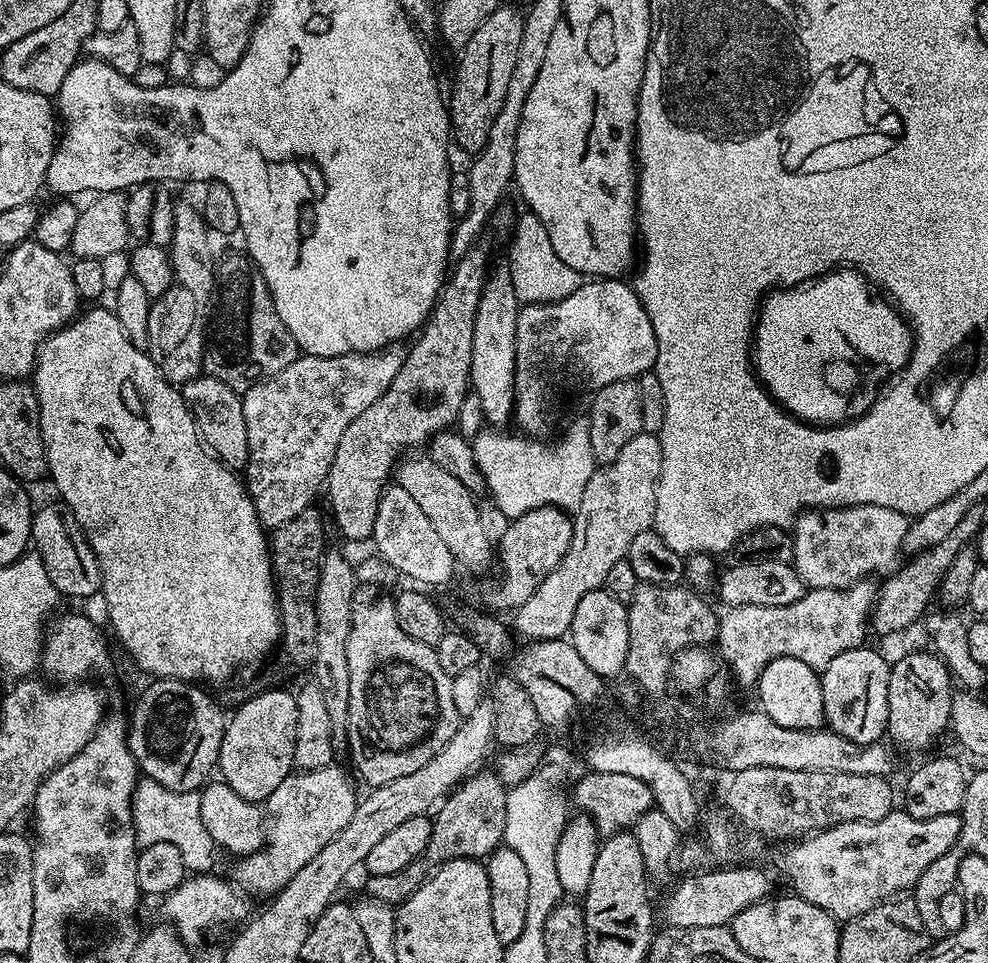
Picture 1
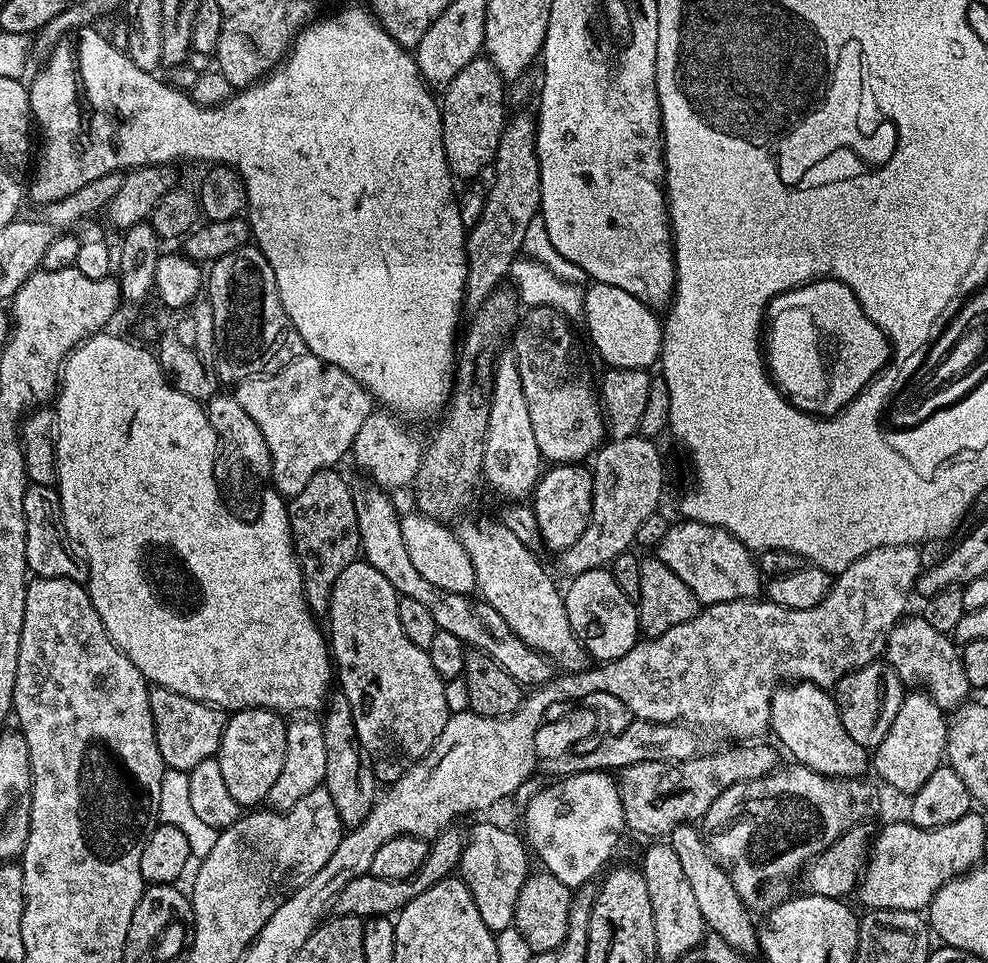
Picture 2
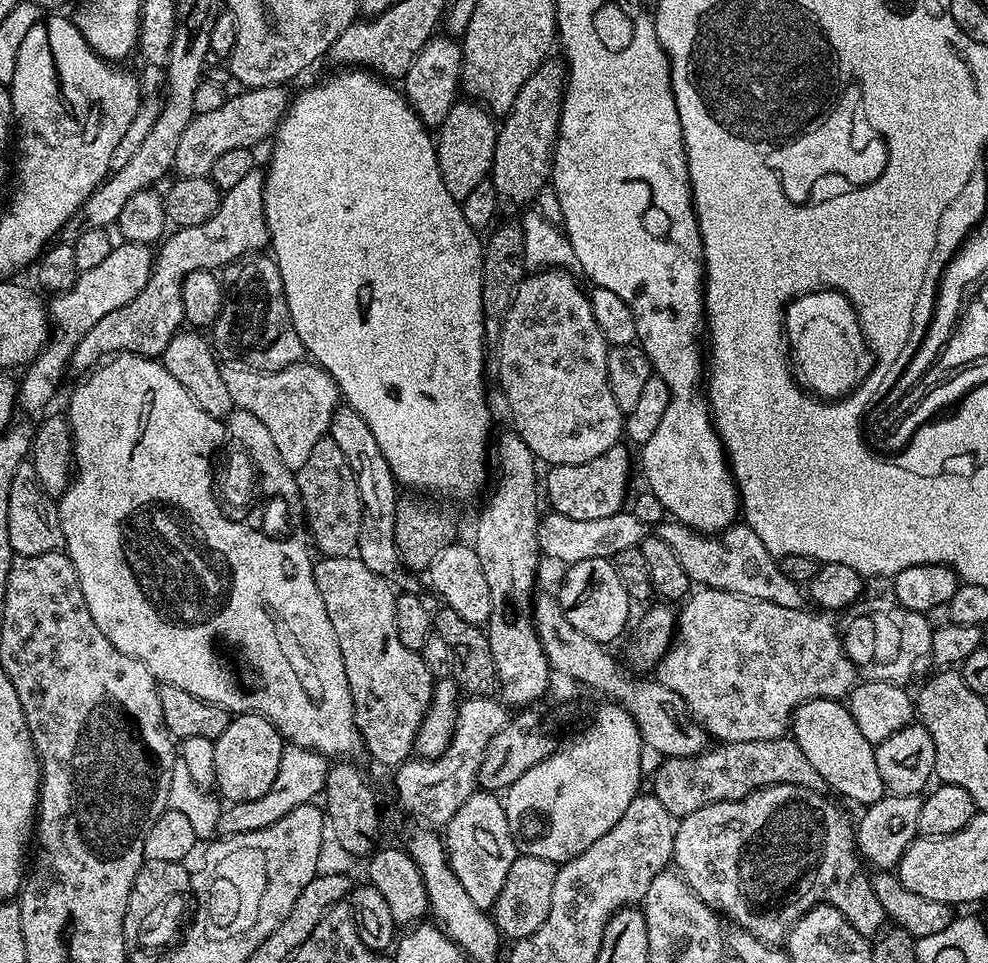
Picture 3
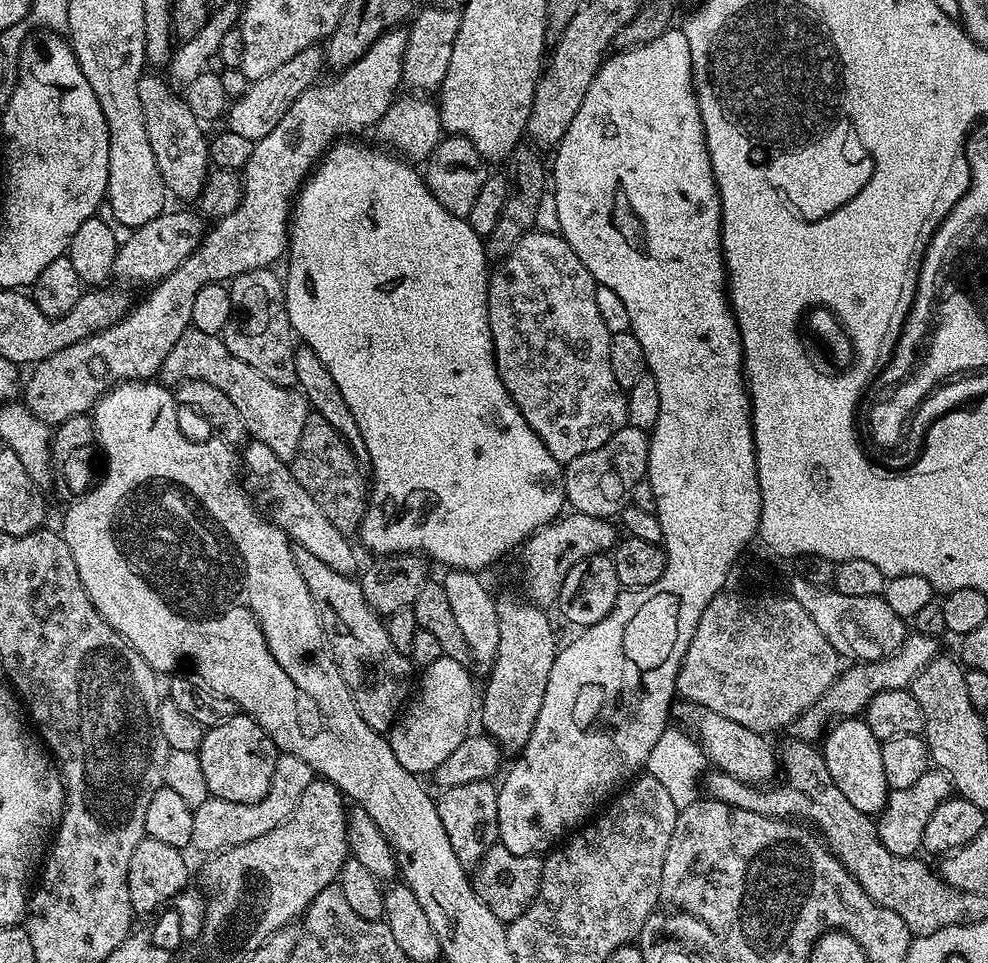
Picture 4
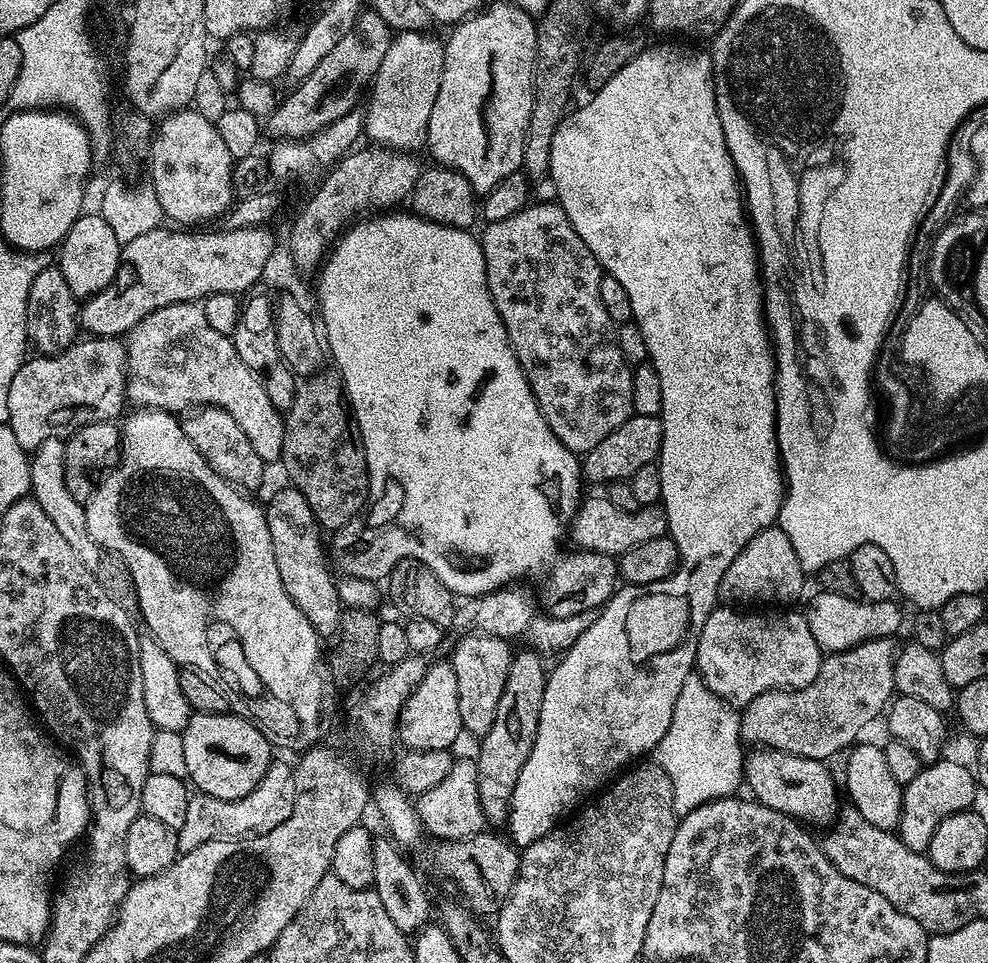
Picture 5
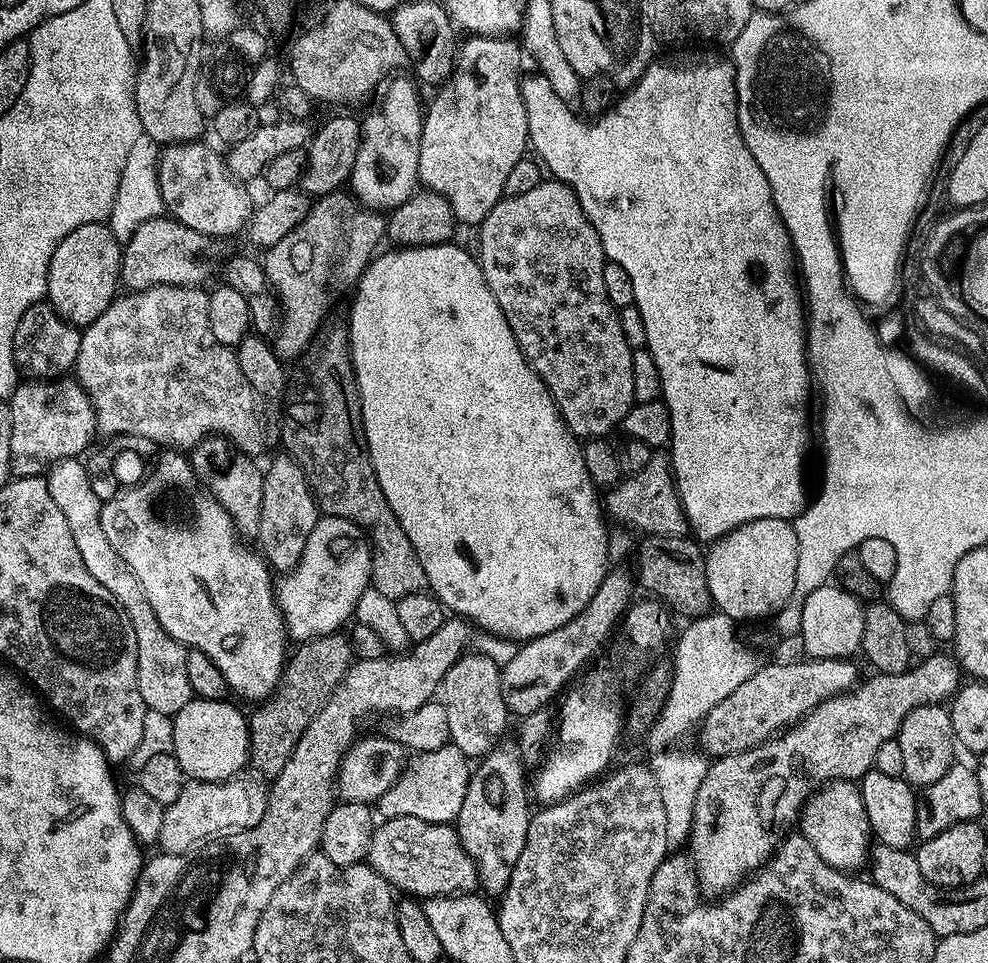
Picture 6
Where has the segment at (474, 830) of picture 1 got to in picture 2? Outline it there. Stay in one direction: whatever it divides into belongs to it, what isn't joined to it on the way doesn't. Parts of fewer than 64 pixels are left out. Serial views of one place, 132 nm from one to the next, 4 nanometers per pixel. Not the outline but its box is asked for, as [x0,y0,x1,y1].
[331,826,466,918]

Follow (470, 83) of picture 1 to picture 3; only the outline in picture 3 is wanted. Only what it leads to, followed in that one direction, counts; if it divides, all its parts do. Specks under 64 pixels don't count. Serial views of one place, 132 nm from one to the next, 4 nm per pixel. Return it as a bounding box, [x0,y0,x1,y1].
[436,102,498,201]

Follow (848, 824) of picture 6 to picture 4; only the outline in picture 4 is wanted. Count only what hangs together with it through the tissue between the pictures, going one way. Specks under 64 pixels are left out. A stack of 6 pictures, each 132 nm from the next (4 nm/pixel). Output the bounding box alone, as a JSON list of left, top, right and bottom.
[675,702,778,785]

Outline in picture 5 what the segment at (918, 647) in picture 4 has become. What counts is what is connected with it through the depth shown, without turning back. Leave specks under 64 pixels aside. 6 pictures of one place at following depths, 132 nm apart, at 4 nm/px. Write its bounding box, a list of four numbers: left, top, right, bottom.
[739,636,896,762]

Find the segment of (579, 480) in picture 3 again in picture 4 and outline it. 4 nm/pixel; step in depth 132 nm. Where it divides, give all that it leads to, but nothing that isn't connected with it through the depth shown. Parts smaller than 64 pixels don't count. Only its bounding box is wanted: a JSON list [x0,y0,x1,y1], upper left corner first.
[564,426,649,518]

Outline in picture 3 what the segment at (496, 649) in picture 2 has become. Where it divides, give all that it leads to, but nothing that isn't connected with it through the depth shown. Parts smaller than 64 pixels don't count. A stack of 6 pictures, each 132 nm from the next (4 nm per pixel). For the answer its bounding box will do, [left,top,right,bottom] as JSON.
[328,406,420,593]

